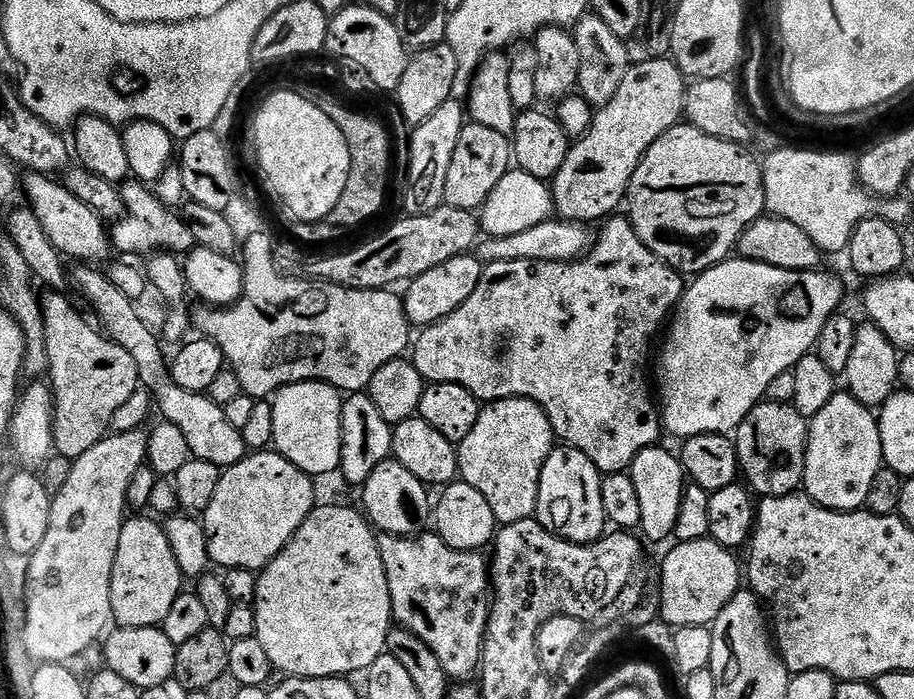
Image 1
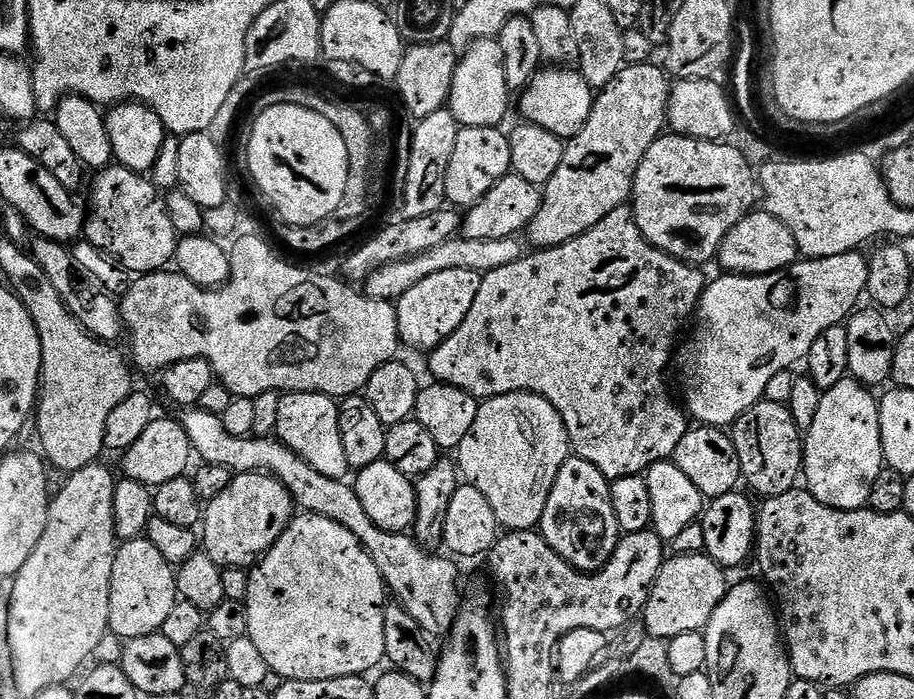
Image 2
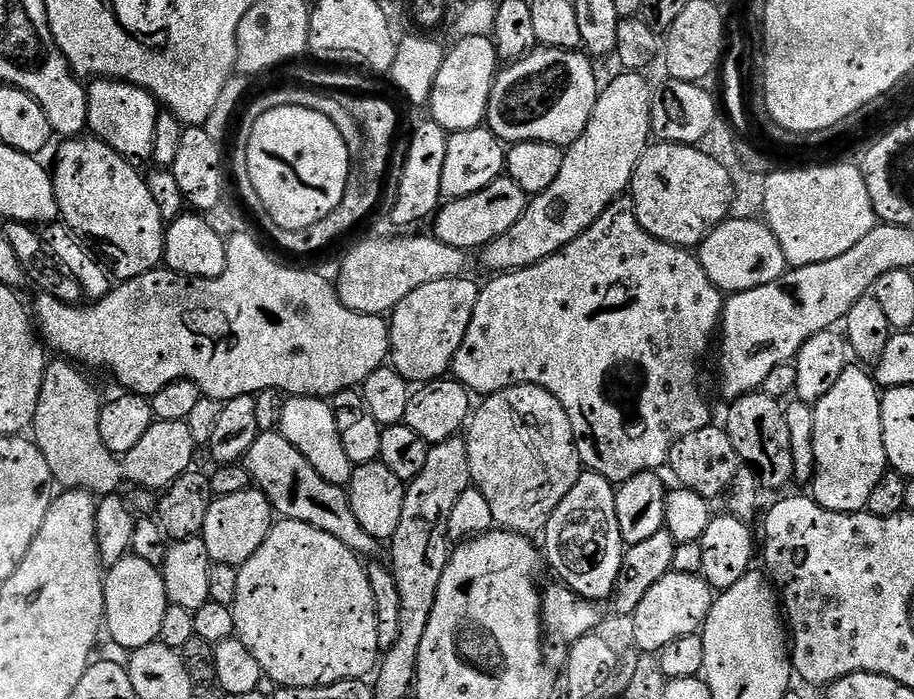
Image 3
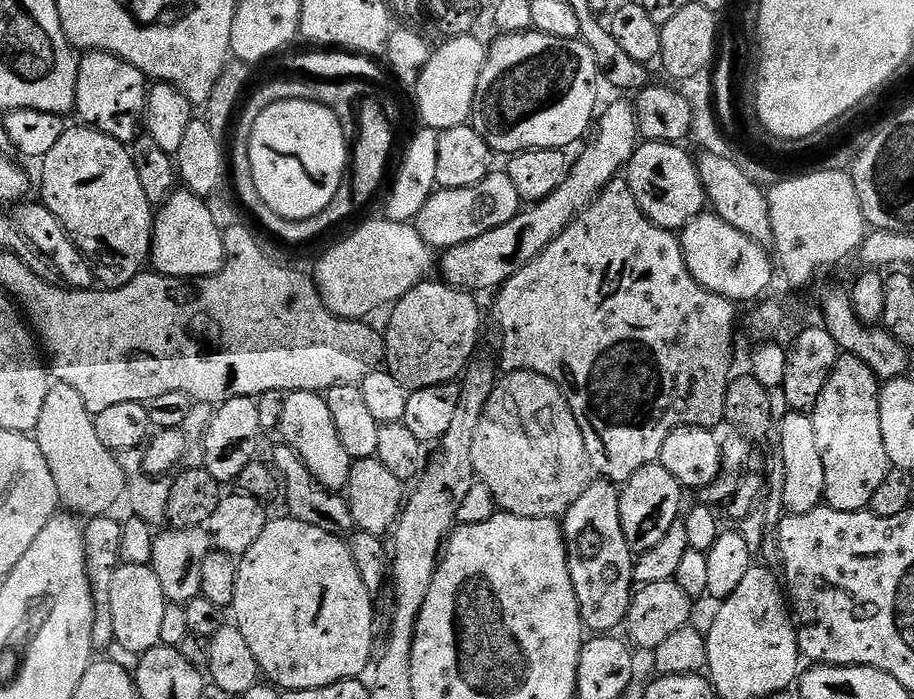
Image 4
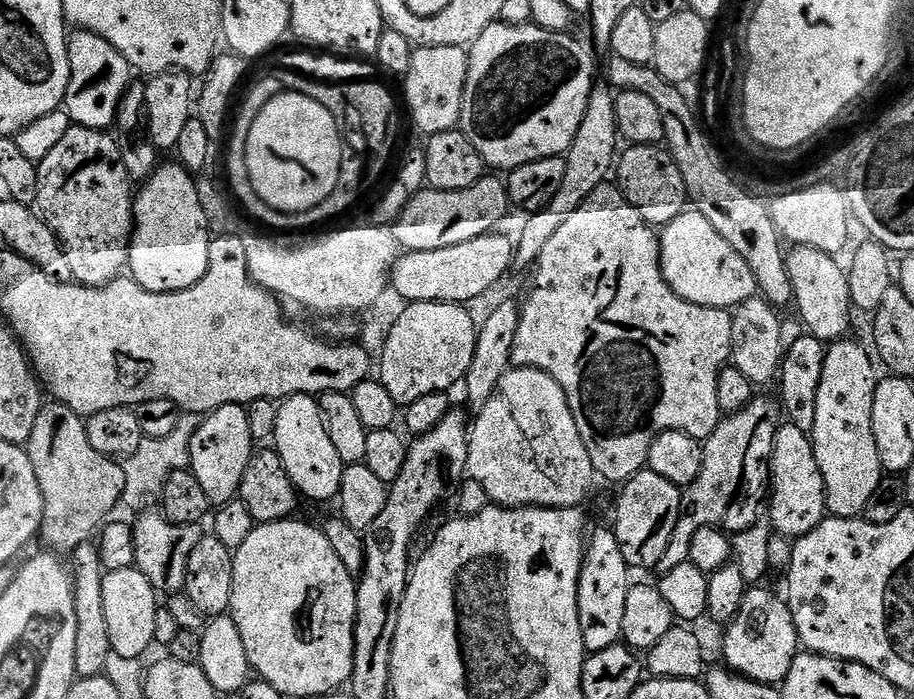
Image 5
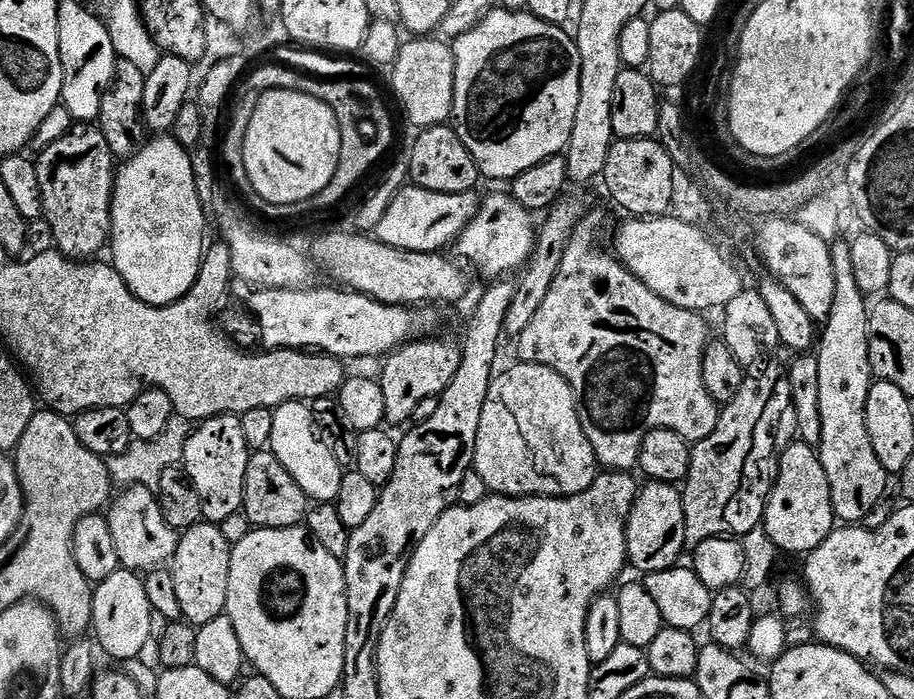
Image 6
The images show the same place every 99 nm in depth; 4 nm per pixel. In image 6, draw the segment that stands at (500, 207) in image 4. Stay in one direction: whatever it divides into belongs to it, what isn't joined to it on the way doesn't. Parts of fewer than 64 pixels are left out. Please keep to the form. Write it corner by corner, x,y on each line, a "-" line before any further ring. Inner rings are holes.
406,186
396,195
394,202
386,210
382,222
378,222
374,233
375,239
386,246
394,246
398,250
410,250
411,252
440,252
444,247
455,245
458,237
470,226
472,219
480,211
481,197
475,191
462,194
442,194
434,190
426,190
415,186

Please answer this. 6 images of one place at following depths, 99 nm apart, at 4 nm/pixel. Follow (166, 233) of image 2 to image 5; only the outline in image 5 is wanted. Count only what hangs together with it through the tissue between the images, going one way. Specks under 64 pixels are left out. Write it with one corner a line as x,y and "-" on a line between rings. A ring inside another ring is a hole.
74,126
70,130
66,130
66,135
62,138
62,142
58,142
58,146
54,146
54,150
50,150
50,154
46,154
46,158
42,158
38,162
38,198
36,199
35,207
40,215
44,217
44,221
54,230
54,234
60,241
60,245
65,252
66,261
70,262
70,268
73,271
72,279
75,283
84,284
87,288
101,288
110,282
121,279
125,275
128,266
128,248
132,245
133,203
134,181
129,176
126,166
122,166
120,147
107,131
99,128

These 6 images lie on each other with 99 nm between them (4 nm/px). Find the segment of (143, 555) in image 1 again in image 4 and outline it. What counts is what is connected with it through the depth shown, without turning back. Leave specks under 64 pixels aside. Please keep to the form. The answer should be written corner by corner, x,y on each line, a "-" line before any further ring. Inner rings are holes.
121,563
111,583
110,603
113,638
117,645
121,644
128,652
143,654
160,644
162,614
166,614
169,603
162,594
162,582
158,582
152,567

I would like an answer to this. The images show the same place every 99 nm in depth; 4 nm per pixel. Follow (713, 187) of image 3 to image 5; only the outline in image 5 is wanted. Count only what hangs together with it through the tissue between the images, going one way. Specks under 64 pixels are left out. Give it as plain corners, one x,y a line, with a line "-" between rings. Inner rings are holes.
628,146
623,149
618,160
618,176
620,172
619,187
624,189
624,196
644,215
647,224
653,226
663,226
670,223
674,218
678,218
680,212
686,208
686,193
683,184
682,174
679,173
678,166
672,161
671,156
660,146

